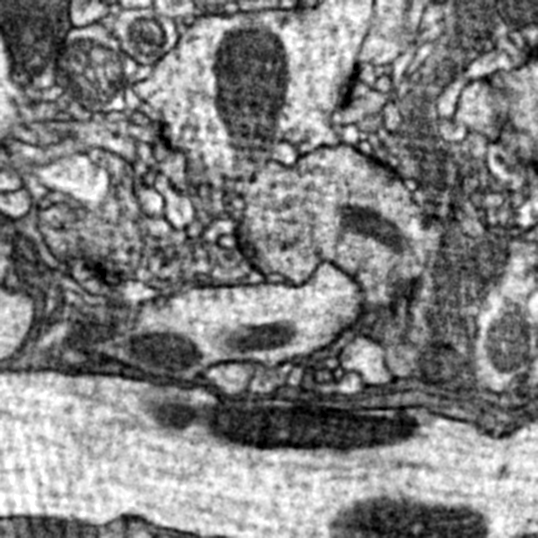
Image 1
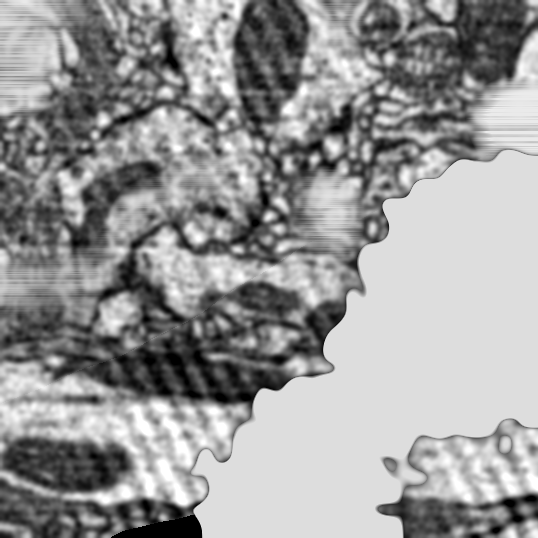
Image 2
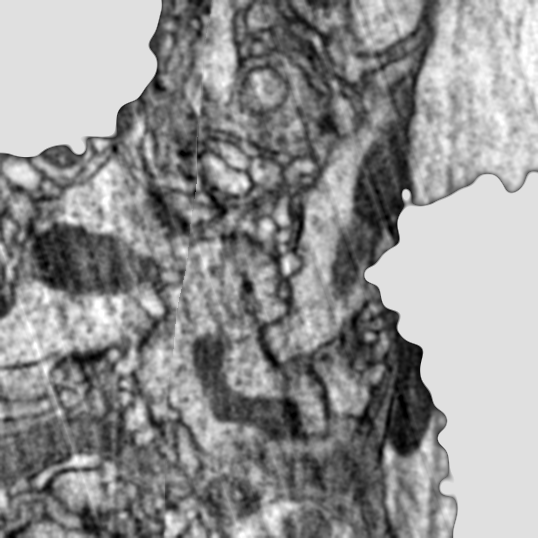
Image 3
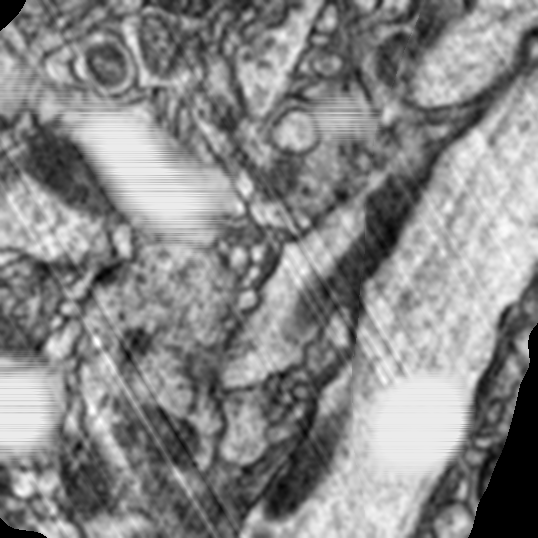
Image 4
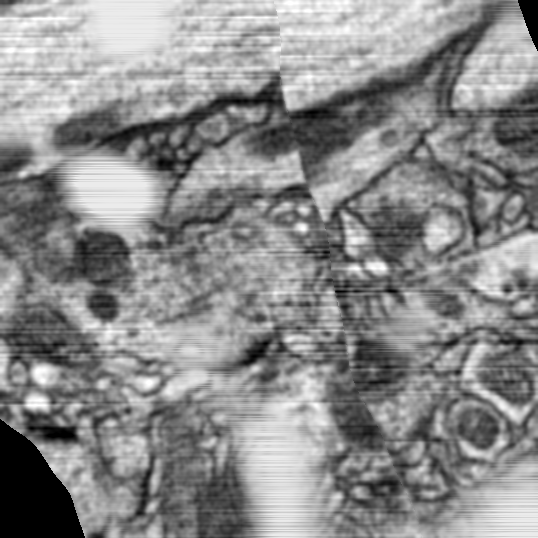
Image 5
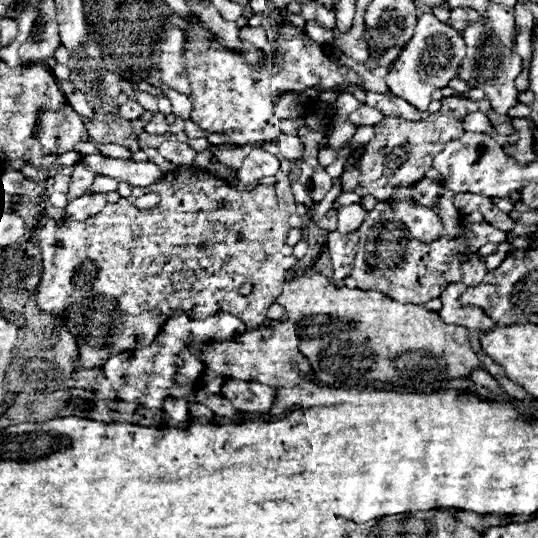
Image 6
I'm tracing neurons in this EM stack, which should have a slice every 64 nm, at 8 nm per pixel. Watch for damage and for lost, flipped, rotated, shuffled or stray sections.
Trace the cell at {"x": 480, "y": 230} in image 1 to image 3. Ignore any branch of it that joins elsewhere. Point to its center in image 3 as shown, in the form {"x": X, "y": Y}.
{"x": 190, "y": 462}

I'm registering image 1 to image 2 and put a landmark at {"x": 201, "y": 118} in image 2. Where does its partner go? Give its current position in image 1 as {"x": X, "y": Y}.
{"x": 309, "y": 154}

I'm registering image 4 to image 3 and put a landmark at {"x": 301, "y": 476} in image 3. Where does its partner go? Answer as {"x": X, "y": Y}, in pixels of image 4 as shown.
{"x": 166, "y": 497}

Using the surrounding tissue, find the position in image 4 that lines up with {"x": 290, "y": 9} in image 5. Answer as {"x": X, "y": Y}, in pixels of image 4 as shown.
{"x": 490, "y": 279}

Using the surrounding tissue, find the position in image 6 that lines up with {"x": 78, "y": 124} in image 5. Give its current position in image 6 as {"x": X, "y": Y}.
{"x": 127, "y": 451}

